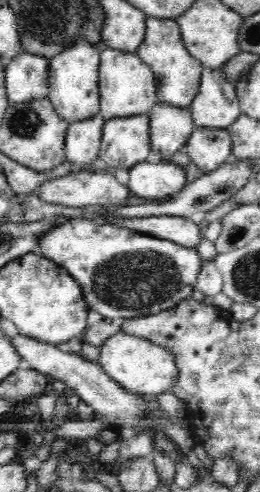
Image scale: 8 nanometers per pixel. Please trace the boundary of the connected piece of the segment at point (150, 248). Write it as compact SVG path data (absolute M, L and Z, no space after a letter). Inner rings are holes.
M83 218L60 219L38 239L38 253L64 267L80 284L87 308L108 319L156 315L192 298L203 263L192 247Z

